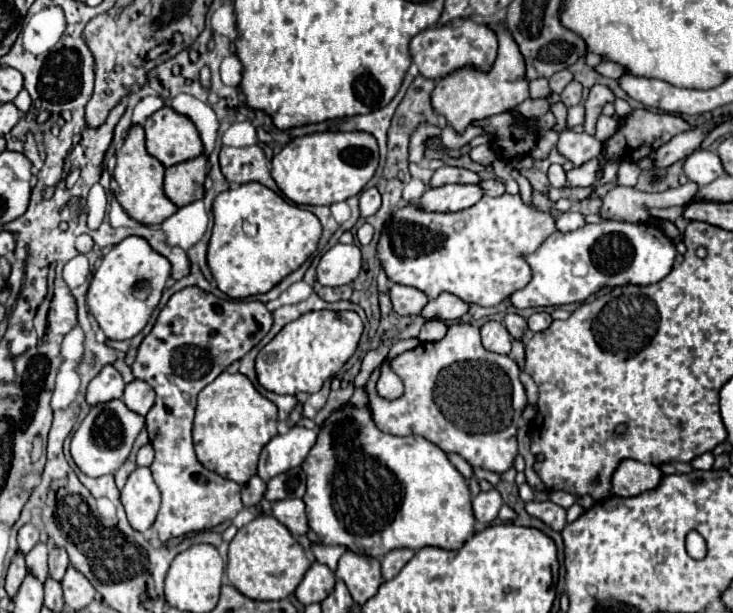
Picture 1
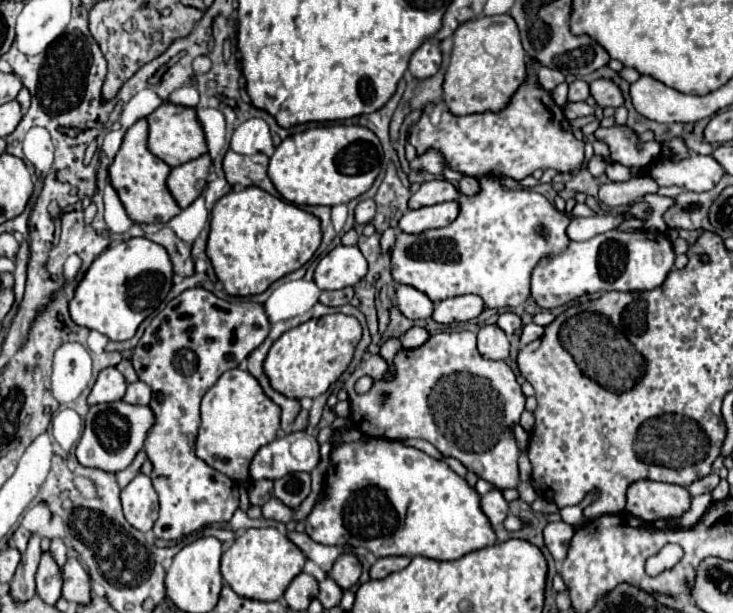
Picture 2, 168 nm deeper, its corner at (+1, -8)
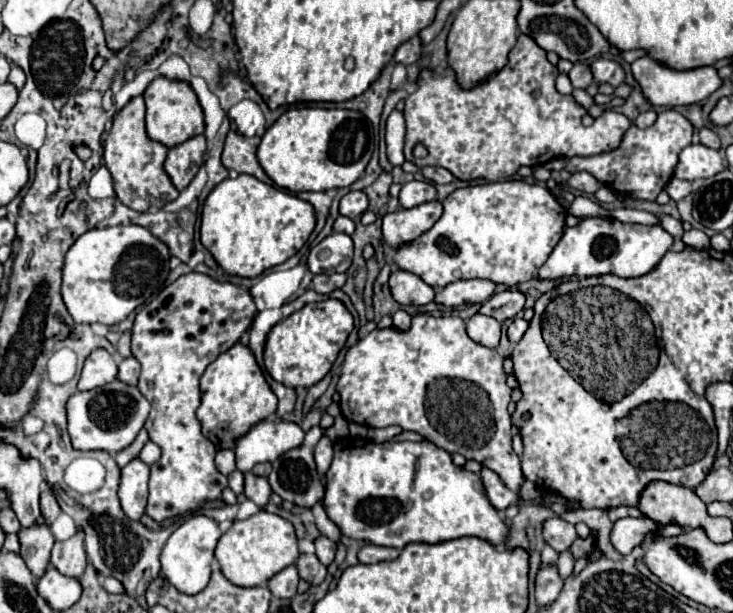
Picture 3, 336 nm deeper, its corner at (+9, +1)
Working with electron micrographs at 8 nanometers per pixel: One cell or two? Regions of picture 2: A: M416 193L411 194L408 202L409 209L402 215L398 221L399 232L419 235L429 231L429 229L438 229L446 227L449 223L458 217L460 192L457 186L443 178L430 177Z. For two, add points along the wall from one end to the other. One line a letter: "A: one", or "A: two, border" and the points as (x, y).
A: two, border (458, 202), (450, 200), (409, 209)

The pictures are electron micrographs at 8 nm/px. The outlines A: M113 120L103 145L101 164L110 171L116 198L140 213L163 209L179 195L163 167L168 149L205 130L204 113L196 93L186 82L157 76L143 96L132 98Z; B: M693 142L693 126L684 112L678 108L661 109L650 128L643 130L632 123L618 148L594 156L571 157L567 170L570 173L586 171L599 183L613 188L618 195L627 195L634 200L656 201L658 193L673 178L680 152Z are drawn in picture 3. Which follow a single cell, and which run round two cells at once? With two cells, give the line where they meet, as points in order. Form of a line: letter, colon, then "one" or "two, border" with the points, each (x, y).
A: two, border (143, 96), (145, 133), (151, 139), (159, 141), (168, 148)
B: one

